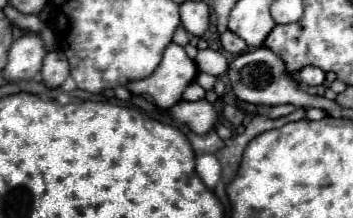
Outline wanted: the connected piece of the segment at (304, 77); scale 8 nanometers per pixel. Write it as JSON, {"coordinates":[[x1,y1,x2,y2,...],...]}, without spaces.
{"coordinates":[[307,65,299,71,299,79,305,83,305,85,323,85,325,81,325,73,319,69,319,67,313,67,313,65]]}

